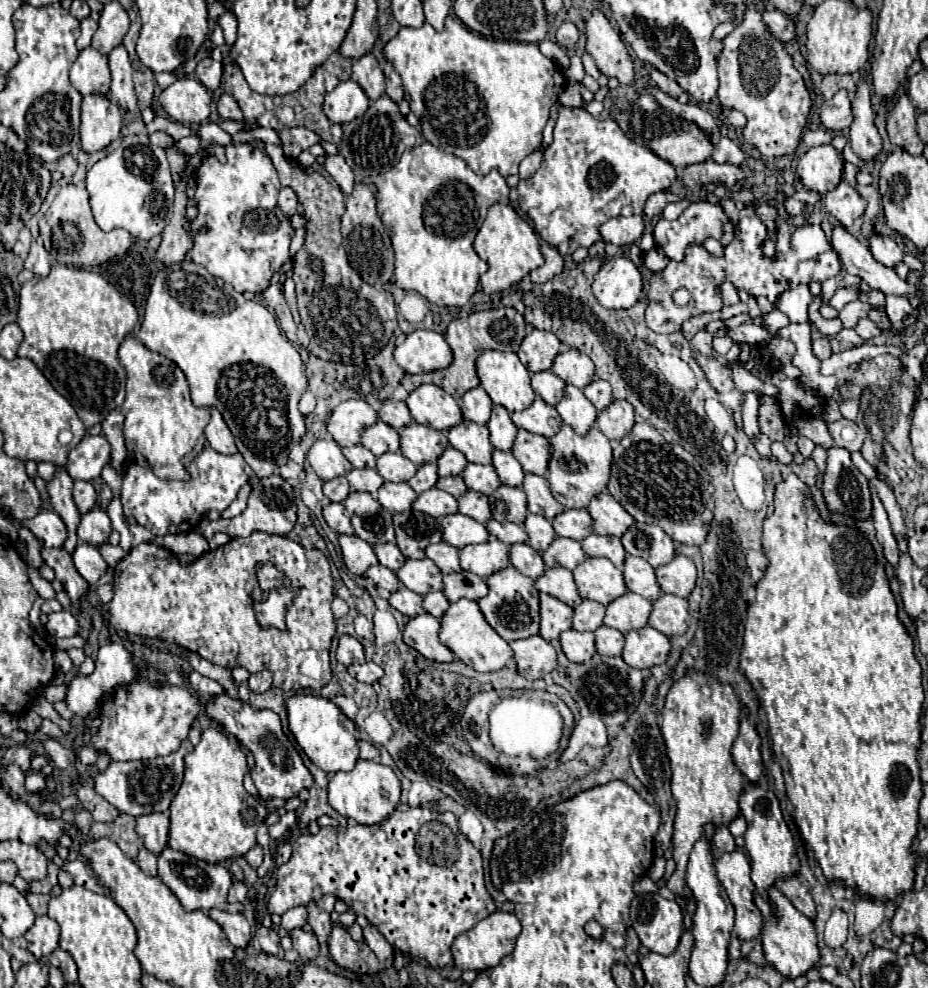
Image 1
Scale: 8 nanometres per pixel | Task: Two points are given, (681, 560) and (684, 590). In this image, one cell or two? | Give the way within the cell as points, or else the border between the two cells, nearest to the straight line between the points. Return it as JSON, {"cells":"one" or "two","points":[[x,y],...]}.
{"cells":"one","points":[[682,575]]}

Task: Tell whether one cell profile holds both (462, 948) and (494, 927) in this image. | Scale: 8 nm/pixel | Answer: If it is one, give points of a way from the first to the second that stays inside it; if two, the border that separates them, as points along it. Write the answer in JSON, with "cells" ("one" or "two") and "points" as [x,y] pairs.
{"cells":"one","points":[[473,948]]}

